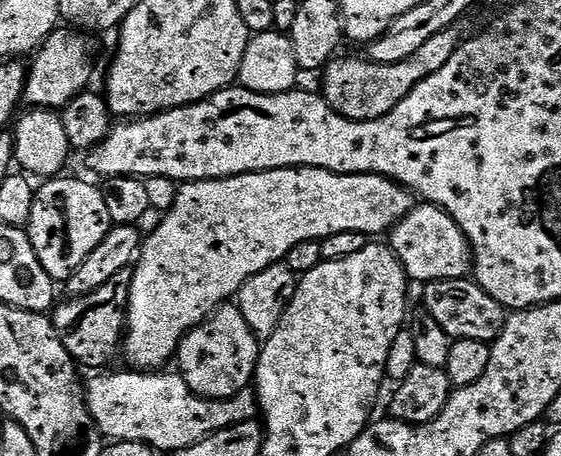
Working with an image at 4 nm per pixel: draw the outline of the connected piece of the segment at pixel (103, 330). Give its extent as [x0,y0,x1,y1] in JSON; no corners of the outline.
[51,271,132,365]

